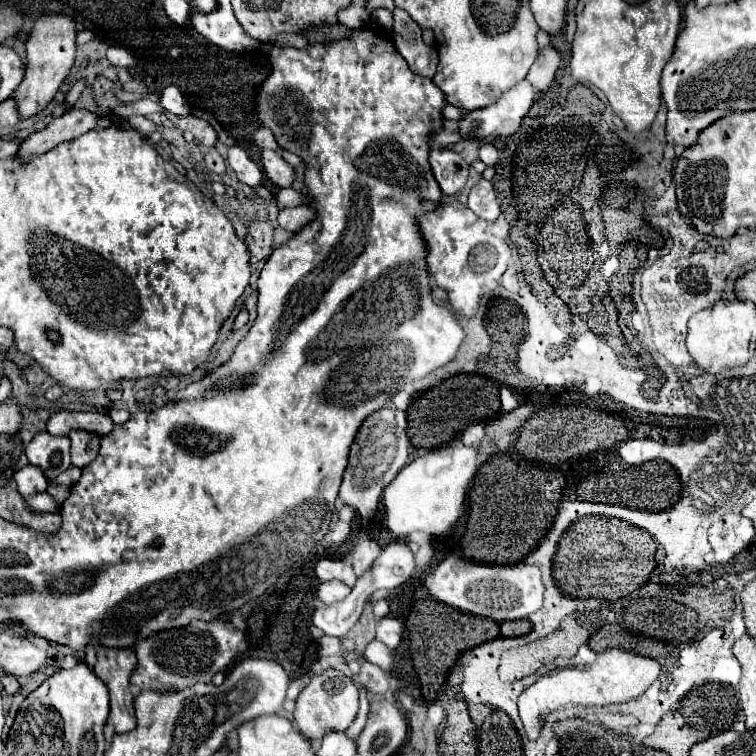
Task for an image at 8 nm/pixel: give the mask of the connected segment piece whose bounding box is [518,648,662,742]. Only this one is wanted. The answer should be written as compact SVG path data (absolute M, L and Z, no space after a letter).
M610 648L598 654L598 660L590 666L582 668L560 668L554 672L548 672L540 680L536 680L532 686L528 686L520 698L518 698L518 710L520 718L524 722L524 730L530 736L532 742L540 738L540 730L544 726L546 716L552 710L558 710L560 706L608 706L608 704L622 704L638 698L660 674L660 664L652 658L638 656L634 652L626 652L620 648Z

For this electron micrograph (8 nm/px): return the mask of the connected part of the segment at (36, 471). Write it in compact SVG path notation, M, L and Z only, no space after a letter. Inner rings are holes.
M32 464L20 468L16 474L14 474L14 480L18 484L18 492L22 498L28 498L28 496L34 496L38 492L44 492L48 482L44 478L44 472Z

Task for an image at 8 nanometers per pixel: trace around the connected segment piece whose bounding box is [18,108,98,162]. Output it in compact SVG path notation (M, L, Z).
M72 108L68 112L64 112L60 118L52 120L44 130L34 132L32 136L28 136L18 150L18 160L26 162L38 154L44 154L48 150L52 150L54 146L78 138L84 132L90 132L90 128L96 128L98 116L94 112L88 110L78 110Z

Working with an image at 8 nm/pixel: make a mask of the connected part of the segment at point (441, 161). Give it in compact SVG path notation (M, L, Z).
M450 148L430 150L430 166L444 194L456 194L464 188L468 178L468 164L458 152Z

